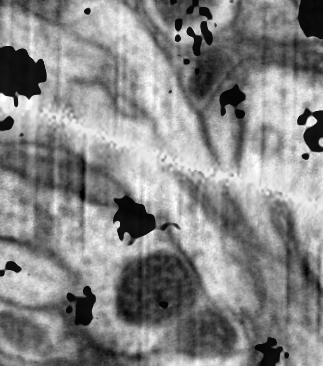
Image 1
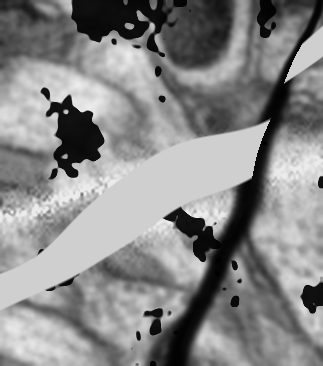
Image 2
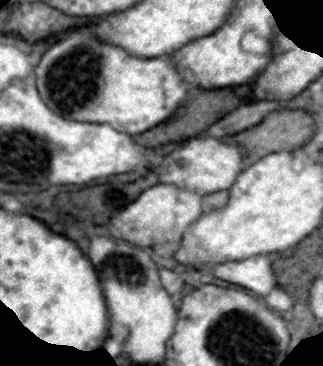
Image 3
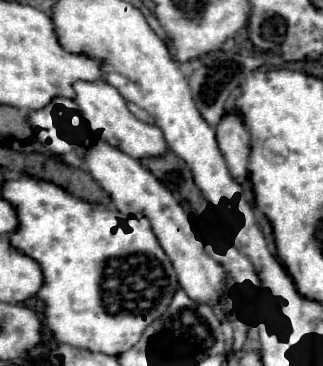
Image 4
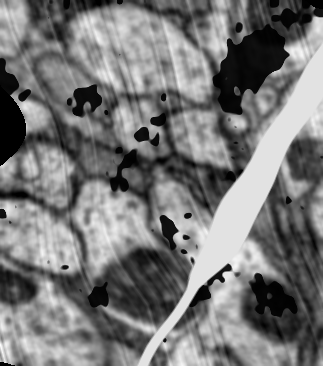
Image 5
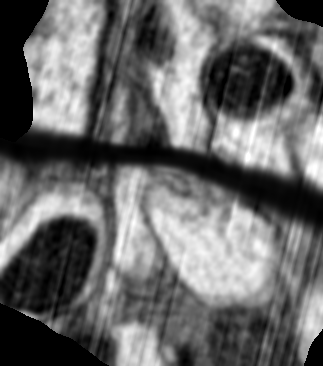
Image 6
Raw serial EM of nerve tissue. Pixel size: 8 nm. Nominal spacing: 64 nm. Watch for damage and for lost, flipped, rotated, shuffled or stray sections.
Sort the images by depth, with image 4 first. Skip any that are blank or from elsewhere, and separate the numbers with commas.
4, 1, 2, 6, 5, 3

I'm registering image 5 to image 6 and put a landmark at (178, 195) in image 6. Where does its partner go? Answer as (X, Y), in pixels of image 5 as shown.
(174, 88)

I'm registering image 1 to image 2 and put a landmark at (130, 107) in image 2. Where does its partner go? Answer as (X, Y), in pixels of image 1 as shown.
(124, 67)

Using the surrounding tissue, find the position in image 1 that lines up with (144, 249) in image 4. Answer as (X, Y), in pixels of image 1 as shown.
(163, 249)

